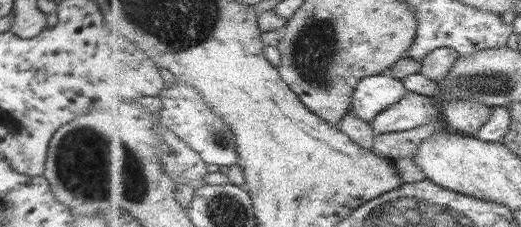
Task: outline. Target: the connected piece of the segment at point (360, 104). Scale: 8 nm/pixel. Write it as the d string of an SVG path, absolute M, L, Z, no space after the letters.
M390 73L366 77L362 79L361 83L358 85L350 113L359 114L360 118L365 118L368 122L373 124L378 115L384 113L391 106L400 103L409 91L404 79L399 79Z

